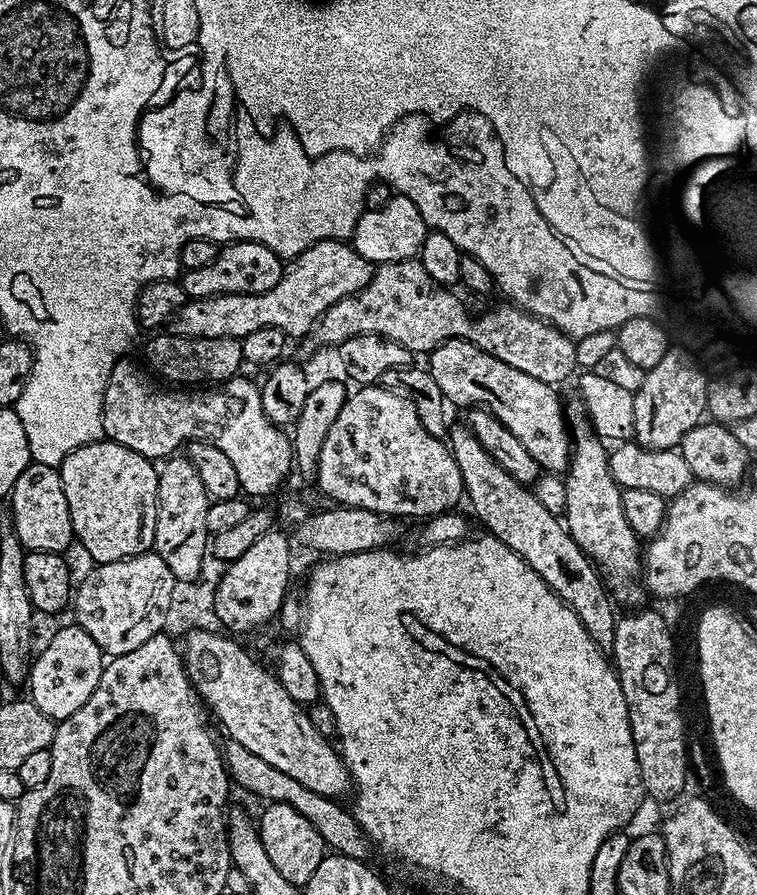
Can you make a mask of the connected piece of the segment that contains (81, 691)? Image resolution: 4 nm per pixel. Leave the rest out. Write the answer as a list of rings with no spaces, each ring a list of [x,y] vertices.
[[[79,626],[71,627],[58,629],[49,638],[48,645],[35,653],[26,681],[26,688],[32,691],[29,693],[34,706],[57,722],[70,718],[74,710],[82,710],[82,706],[86,706],[106,663],[105,653],[101,652],[98,642],[94,642],[94,638]]]

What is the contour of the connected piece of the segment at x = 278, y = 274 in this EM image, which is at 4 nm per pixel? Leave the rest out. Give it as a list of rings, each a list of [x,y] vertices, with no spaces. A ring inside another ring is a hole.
[[[237,240],[225,244],[219,249],[214,262],[200,269],[185,271],[182,276],[184,292],[190,298],[197,296],[215,296],[218,292],[226,294],[254,294],[270,290],[278,286],[278,278],[282,278],[285,261],[274,250],[253,240]]]

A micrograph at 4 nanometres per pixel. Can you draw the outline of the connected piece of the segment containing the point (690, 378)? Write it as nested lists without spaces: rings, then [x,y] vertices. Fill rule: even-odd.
[[[670,350],[658,366],[645,371],[642,386],[634,394],[635,443],[655,452],[675,449],[684,441],[684,435],[705,419],[710,380],[705,369],[696,364],[686,353]]]

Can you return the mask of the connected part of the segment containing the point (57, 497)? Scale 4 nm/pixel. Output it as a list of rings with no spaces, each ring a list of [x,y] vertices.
[[[31,463],[18,482],[14,482],[10,493],[12,500],[11,531],[15,532],[20,545],[28,552],[67,553],[67,548],[74,544],[70,506],[66,506],[66,490],[62,490],[62,478],[59,467],[51,468],[45,464]]]

